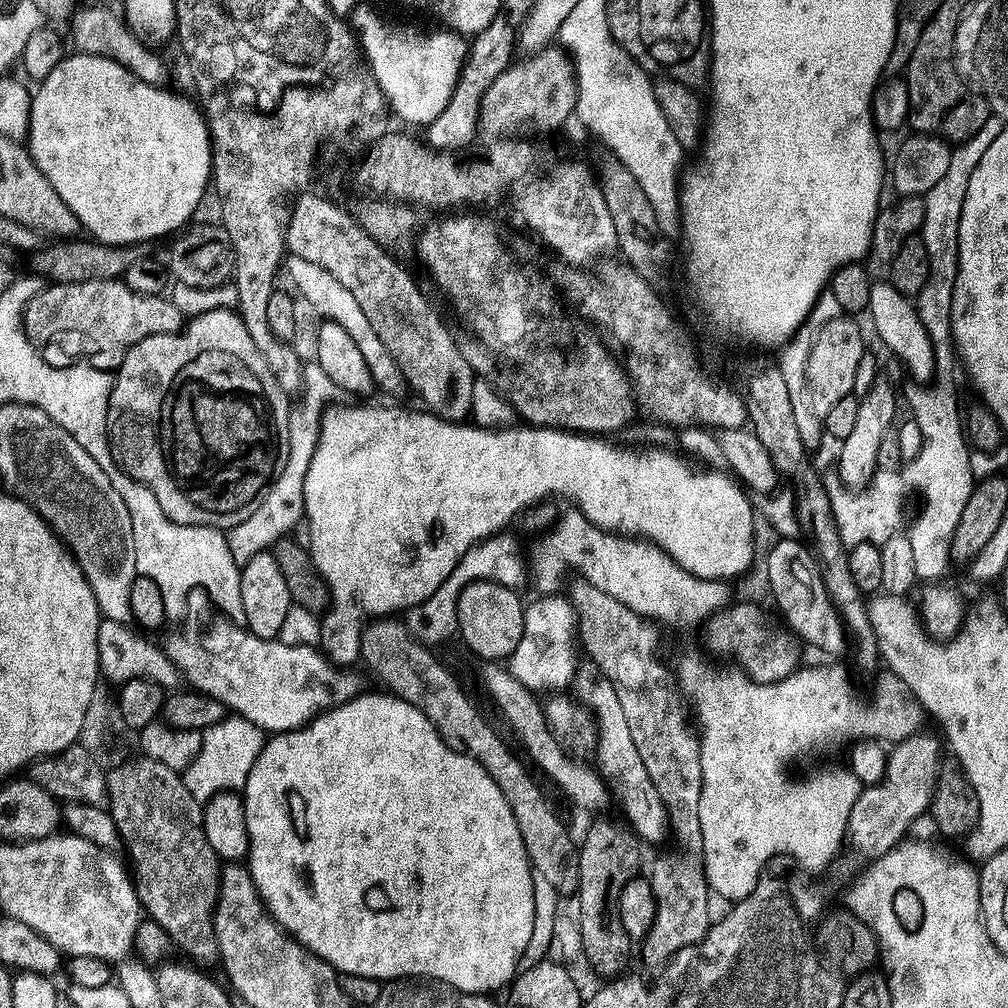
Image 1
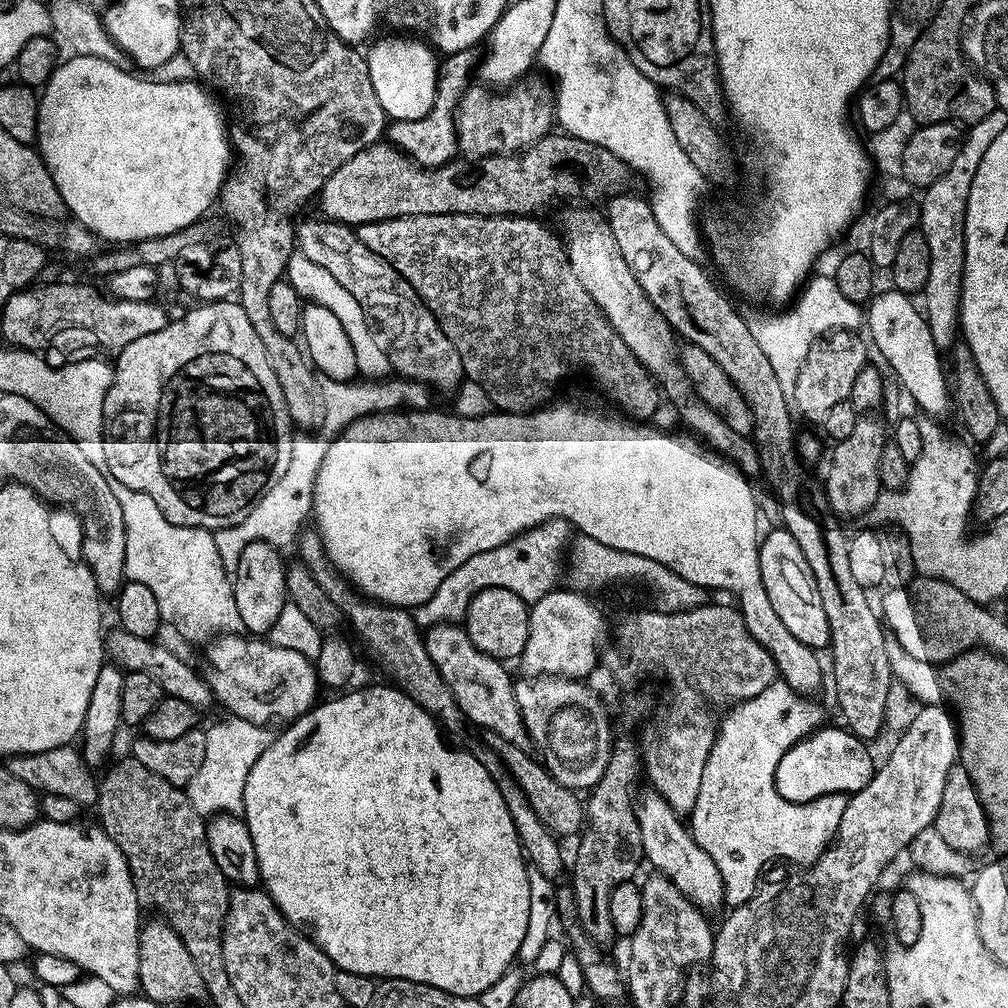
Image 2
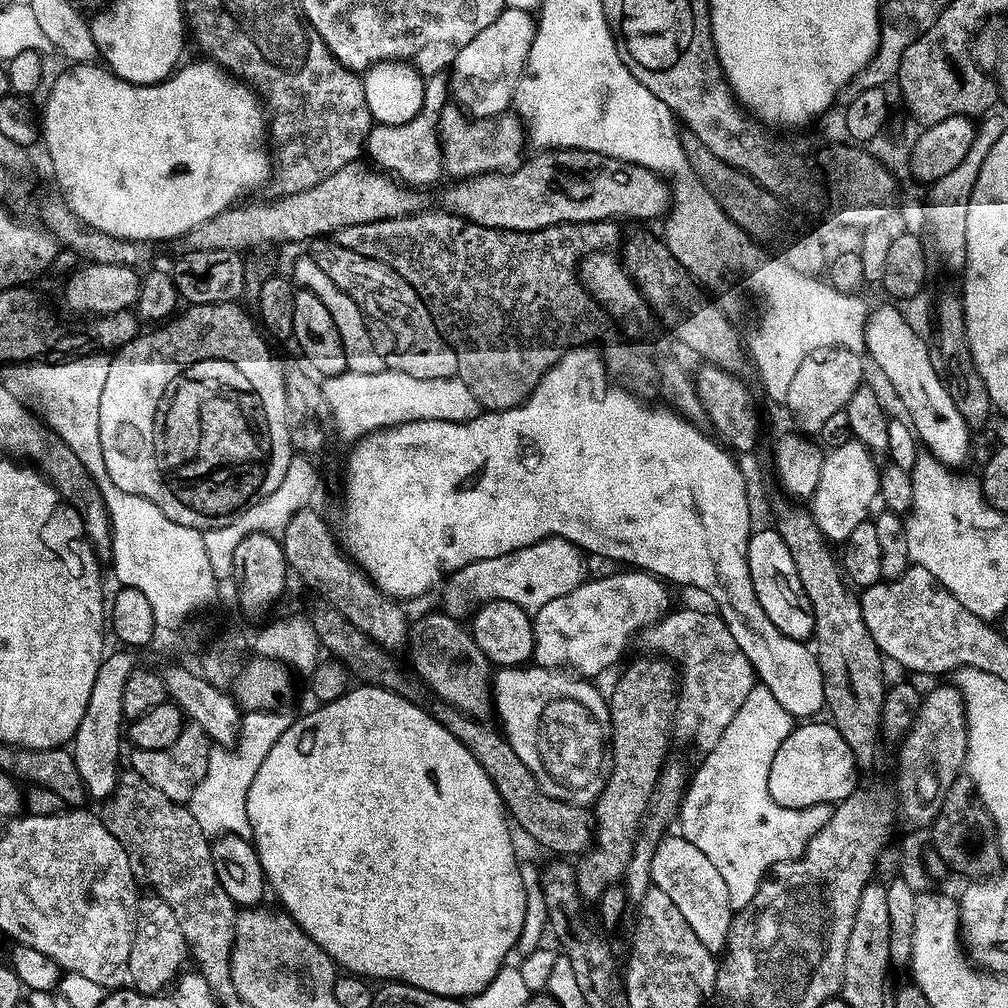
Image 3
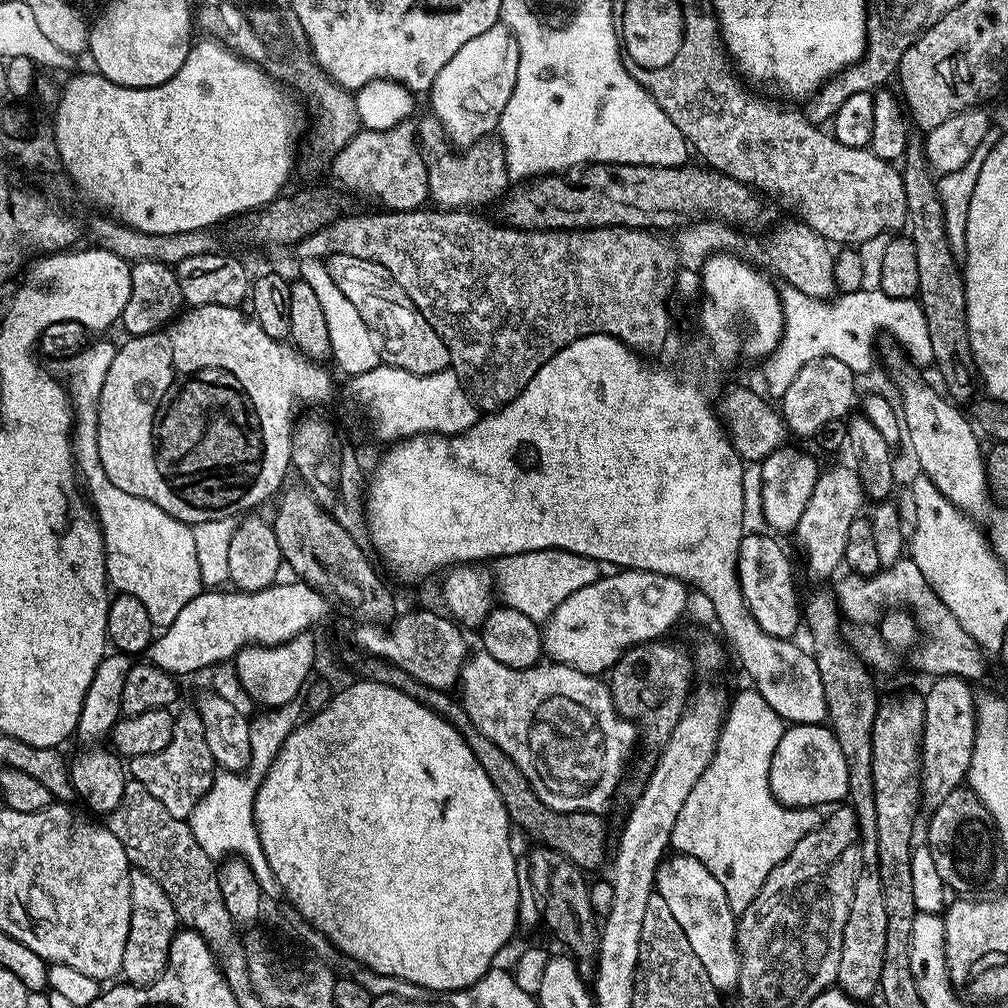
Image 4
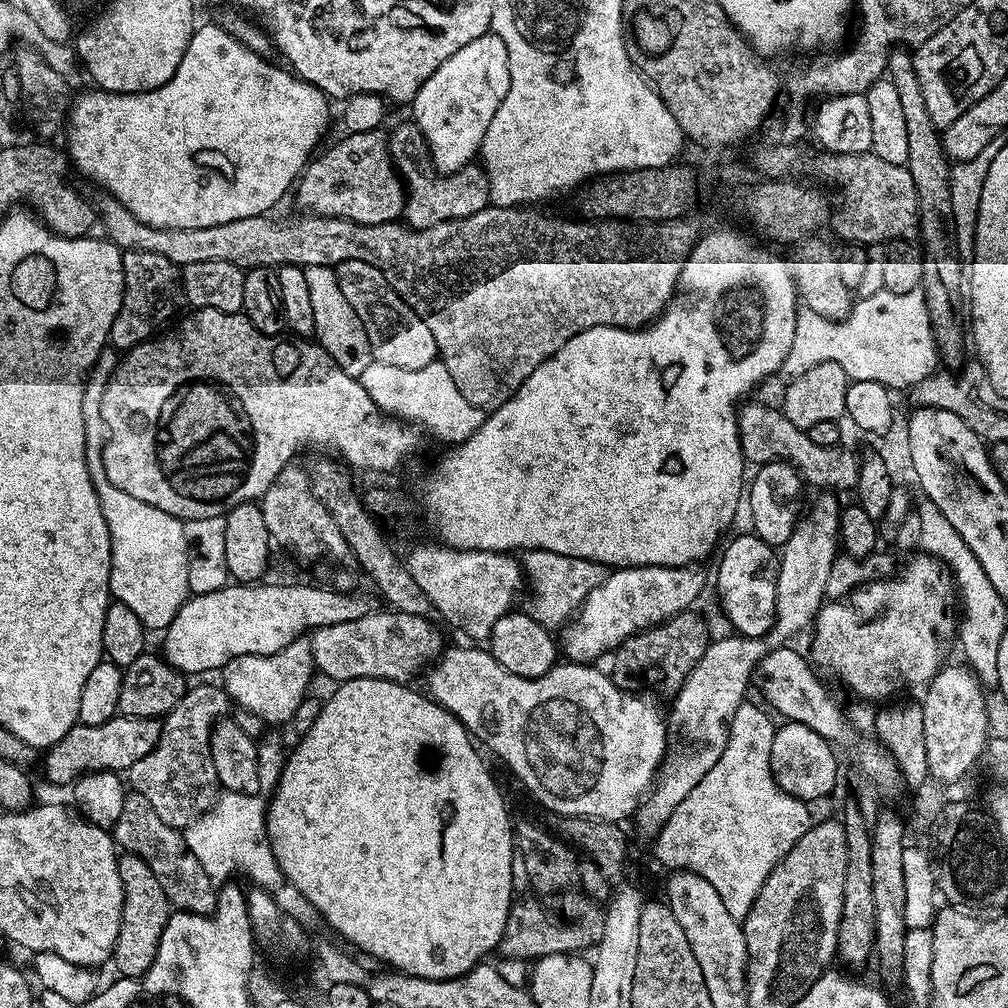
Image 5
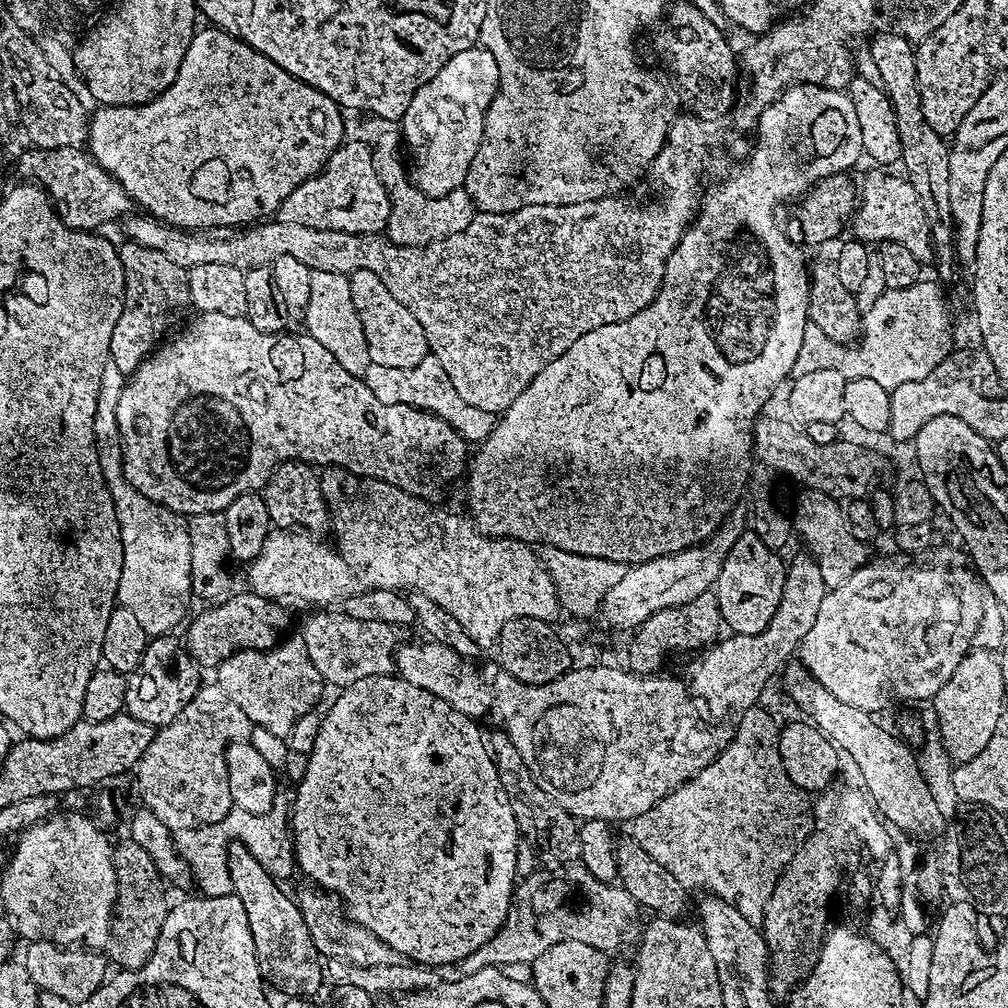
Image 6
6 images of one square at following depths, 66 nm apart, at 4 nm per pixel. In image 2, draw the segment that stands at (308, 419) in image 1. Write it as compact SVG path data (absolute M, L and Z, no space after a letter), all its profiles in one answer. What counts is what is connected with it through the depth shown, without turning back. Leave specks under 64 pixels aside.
M297 435L290 446L290 466L286 466L286 474L278 478L275 486L266 490L262 502L258 502L258 506L254 506L254 510L250 510L250 514L246 514L242 522L229 528L215 529L218 552L230 574L235 573L238 558L242 558L242 552L252 542L266 542L281 550L287 549L287 544L288 547L295 545L302 529L307 525L304 523L307 520L309 523L313 515L314 482L318 478L318 470L322 470L322 458L326 458L328 446L329 441L321 435Z

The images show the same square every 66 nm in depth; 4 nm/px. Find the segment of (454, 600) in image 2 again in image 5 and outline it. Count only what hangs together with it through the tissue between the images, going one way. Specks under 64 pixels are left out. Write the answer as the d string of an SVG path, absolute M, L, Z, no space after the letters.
M533 548L522 556L522 567L527 587L532 587L530 613L542 627L556 630L579 612L586 594L604 581L605 565L595 564L586 558L570 558L566 554L554 554L550 550Z

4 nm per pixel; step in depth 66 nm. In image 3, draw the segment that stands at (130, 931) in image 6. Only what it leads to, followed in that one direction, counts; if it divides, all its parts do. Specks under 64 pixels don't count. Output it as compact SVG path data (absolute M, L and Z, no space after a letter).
M155 894L139 901L136 909L136 933L130 950L128 978L131 987L138 992L159 994L181 975L184 959L190 956L188 939L182 934L180 919L174 910Z

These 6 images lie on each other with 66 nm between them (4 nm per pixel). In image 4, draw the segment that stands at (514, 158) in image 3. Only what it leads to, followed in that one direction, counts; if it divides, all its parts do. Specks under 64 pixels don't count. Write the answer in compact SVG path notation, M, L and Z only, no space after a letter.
M428 118L424 125L419 125L418 138L427 159L434 165L434 175L428 181L428 194L437 209L480 210L483 204L496 199L499 201L505 195L504 187L509 187L510 181L508 169L504 166L503 147L473 146L456 154L460 156L452 156L453 145L444 135L444 128L434 118Z

